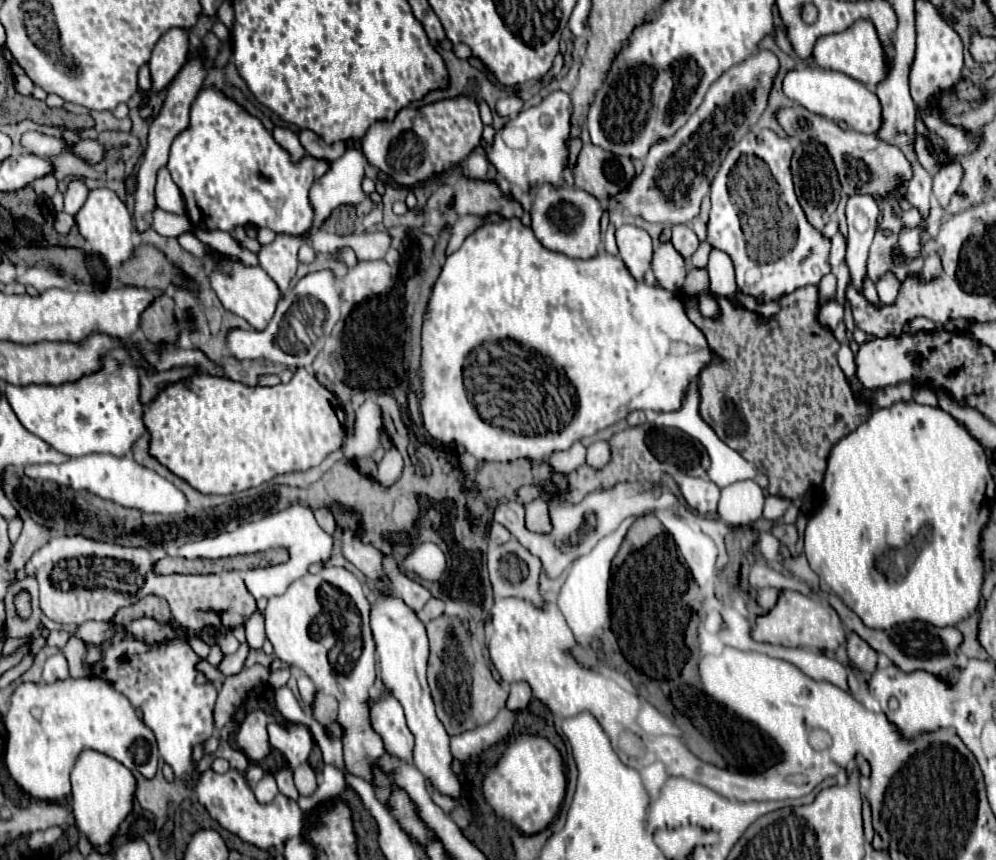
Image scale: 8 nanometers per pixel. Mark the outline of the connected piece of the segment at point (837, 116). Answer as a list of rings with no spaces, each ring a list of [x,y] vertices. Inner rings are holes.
[[[806,66],[802,70],[788,72],[784,78],[784,92],[788,98],[802,104],[806,110],[814,114],[822,114],[836,122],[842,120],[850,128],[862,134],[876,134],[876,130],[880,130],[880,122],[884,122],[880,100],[868,86],[864,86],[862,82],[856,82],[854,78],[848,78],[846,74],[840,74],[828,68]]]

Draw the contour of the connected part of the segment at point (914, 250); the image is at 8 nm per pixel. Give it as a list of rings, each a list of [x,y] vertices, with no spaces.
[[[924,224],[914,226],[914,228],[902,226],[898,232],[898,242],[890,250],[892,262],[900,264],[900,262],[910,262],[918,258],[922,252],[922,242],[924,242]]]

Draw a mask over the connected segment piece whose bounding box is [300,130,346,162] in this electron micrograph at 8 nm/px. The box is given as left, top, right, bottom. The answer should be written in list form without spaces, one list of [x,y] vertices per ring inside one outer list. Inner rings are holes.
[[[302,130],[300,132],[300,144],[306,148],[306,152],[312,156],[312,158],[316,158],[316,160],[336,160],[336,158],[340,158],[342,154],[344,154],[344,150],[346,150],[346,144],[344,142],[336,142],[336,144],[326,144],[320,136],[316,136],[314,132],[310,132],[310,130]]]

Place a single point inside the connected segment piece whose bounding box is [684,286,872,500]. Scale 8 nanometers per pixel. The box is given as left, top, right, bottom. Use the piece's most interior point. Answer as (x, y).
(774, 385)

